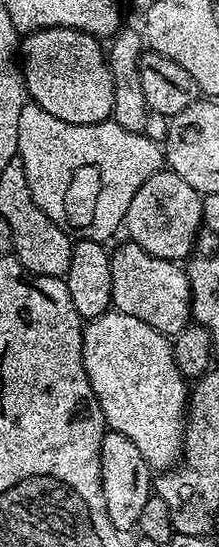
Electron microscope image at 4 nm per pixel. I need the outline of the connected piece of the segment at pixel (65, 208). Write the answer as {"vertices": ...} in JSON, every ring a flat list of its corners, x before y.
{"vertices":[[26,101,21,108,21,117,17,120,19,152,17,157,23,162,23,171,29,180,27,189,31,199,53,220,53,224,82,240,88,238,94,242,106,243,124,225,127,209,137,188,149,180,149,176,159,173,165,166,165,150,162,145,149,140,144,133,134,134,118,126,114,120,97,124,69,124,49,116,45,108,36,102]]}

